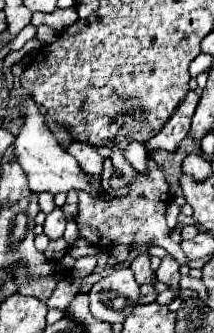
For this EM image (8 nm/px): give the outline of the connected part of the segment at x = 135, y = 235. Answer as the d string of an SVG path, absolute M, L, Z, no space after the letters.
M149 159L149 175L139 173L139 177L131 183L131 193L127 197L115 197L111 201L103 201L87 191L79 191L79 215L77 215L77 227L79 227L79 237L89 239L91 243L99 243L99 247L113 247L117 243L133 245L133 243L143 243L143 245L159 245L181 265L189 263L185 253L181 253L181 245L173 243L169 239L169 227L165 223L165 211L167 211L167 201L169 201L169 185L165 181L163 171Z

